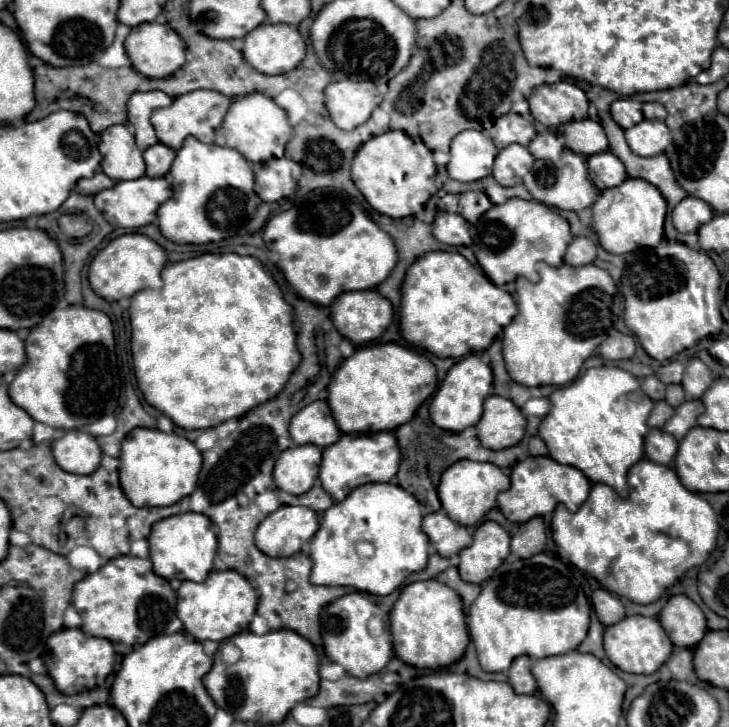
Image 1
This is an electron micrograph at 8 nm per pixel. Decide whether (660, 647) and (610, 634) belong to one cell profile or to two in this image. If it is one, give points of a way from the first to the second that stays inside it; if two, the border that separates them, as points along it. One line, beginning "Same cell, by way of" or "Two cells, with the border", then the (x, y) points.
Same cell, by way of (655, 638)

